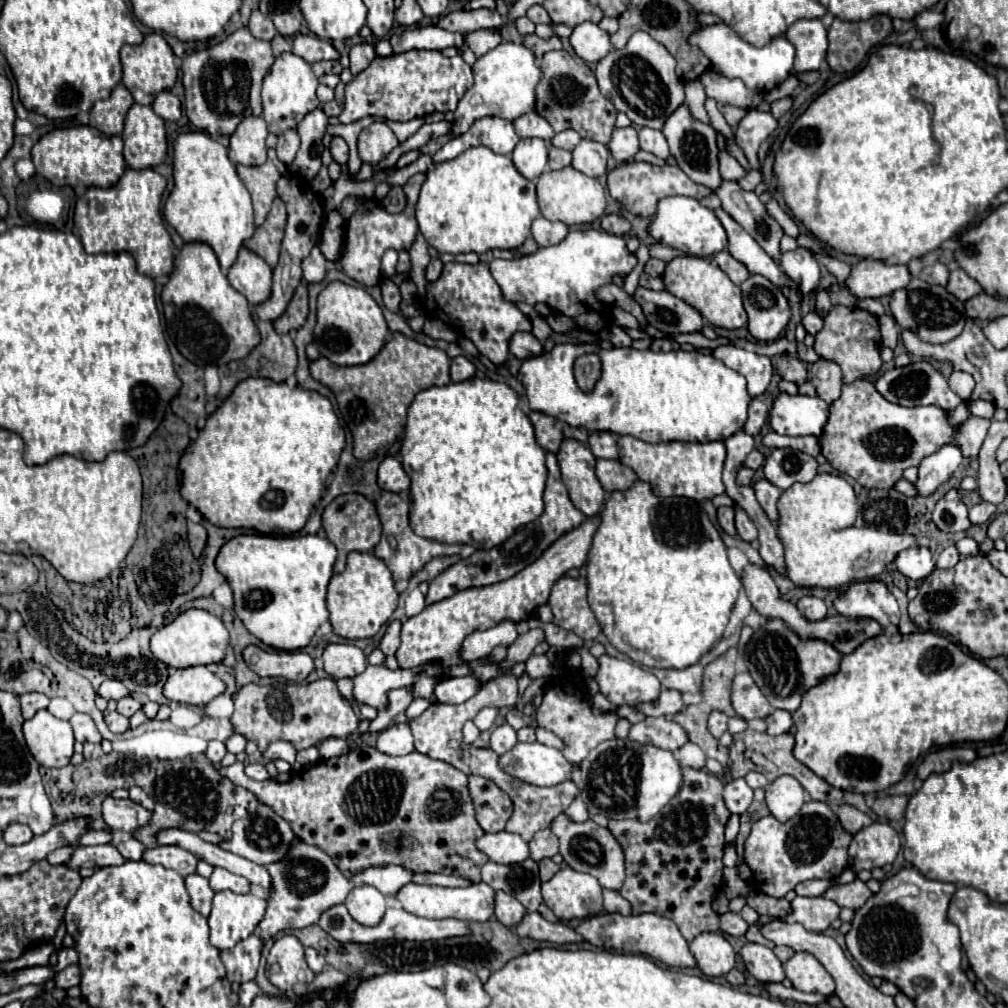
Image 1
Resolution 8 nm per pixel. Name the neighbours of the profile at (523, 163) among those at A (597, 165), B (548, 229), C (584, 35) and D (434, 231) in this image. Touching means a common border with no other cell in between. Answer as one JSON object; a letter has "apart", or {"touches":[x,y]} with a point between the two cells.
{"A":"apart","B":"apart","C":"apart","D":{"touches":[521,173]}}

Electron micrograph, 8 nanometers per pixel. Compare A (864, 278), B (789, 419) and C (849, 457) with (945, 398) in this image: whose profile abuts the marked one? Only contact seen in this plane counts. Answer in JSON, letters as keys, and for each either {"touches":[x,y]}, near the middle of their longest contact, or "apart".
{"A":"apart","B":"apart","C":{"touches":[904,405]}}

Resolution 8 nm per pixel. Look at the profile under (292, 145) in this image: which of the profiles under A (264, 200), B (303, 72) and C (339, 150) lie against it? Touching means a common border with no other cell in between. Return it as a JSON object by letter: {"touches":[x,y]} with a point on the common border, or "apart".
{"A":{"touches":[278,159]},"B":{"touches":[285,130]},"C":"apart"}

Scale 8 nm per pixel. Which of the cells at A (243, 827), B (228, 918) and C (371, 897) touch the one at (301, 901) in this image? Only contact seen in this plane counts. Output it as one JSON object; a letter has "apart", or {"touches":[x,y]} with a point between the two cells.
{"A":{"touches":[285,854]},"B":{"touches":[264,912]},"C":{"touches":[349,892]}}

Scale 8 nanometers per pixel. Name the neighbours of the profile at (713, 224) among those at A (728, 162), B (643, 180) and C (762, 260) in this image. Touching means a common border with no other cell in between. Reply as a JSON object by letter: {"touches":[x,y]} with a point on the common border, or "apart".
{"A":"apart","B":{"touches":[674,195]},"C":{"touches":[723,228]}}

